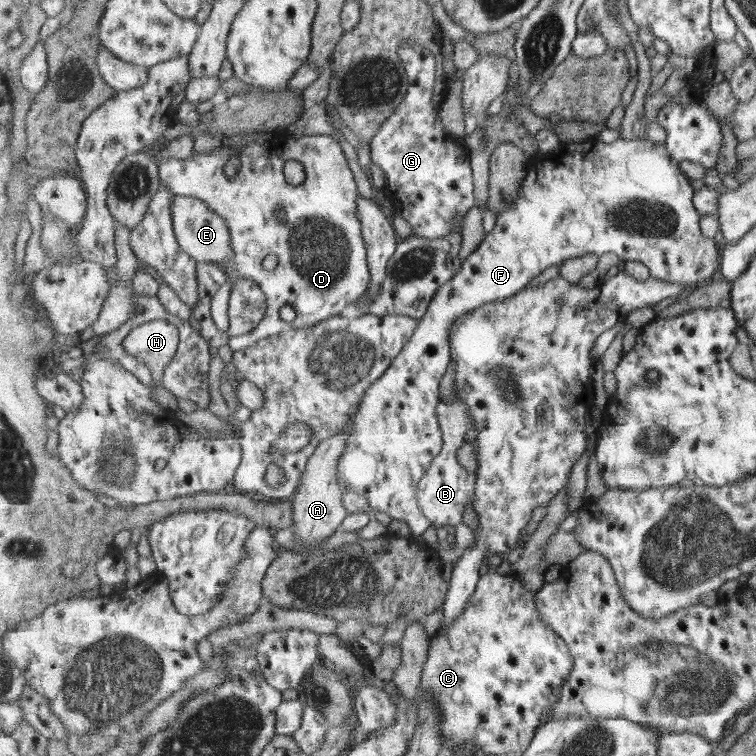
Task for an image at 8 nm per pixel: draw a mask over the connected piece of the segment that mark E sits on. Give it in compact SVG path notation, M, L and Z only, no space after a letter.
M174 196L171 212L173 212L174 229L181 248L200 262L218 264L227 274L227 270L234 264L236 258L228 222L217 212L213 212L203 199L192 196Z

